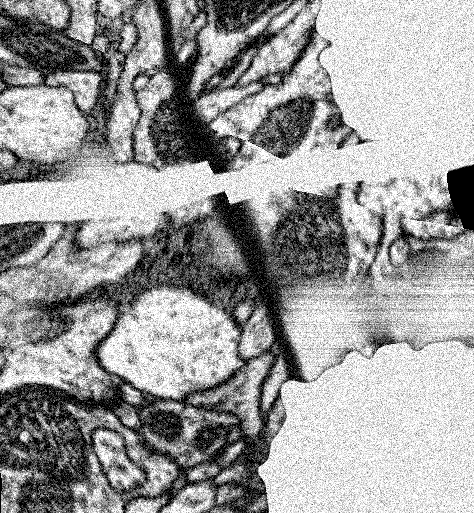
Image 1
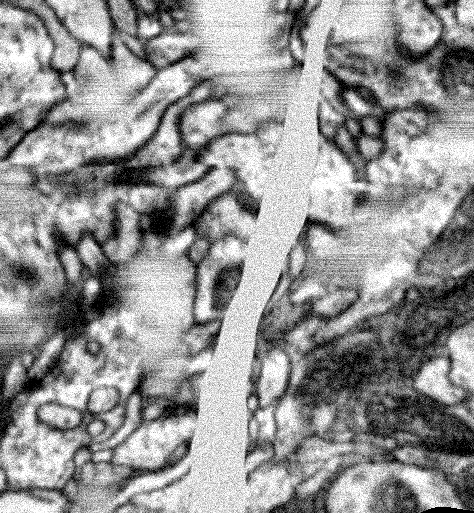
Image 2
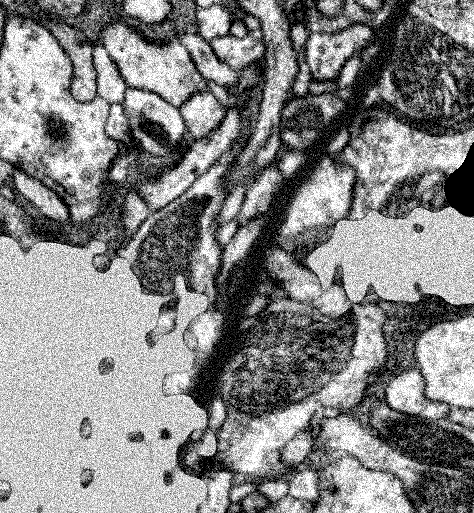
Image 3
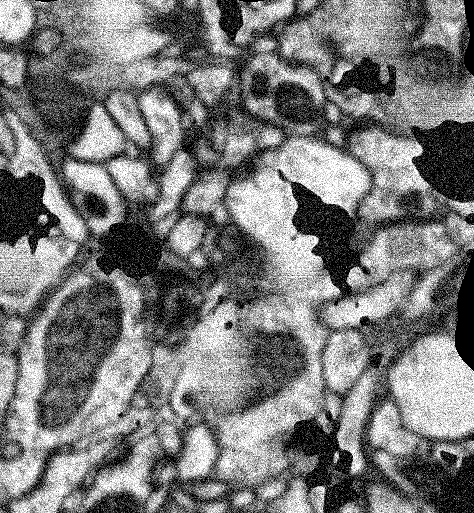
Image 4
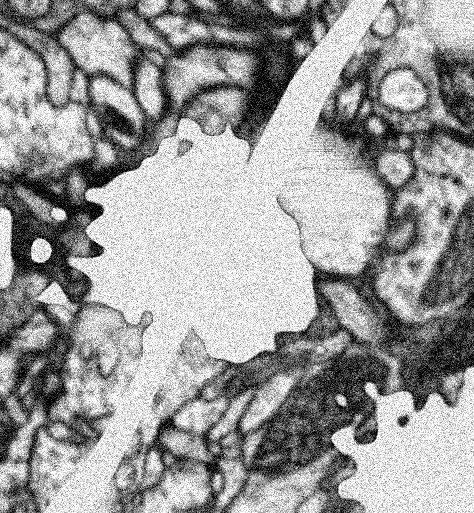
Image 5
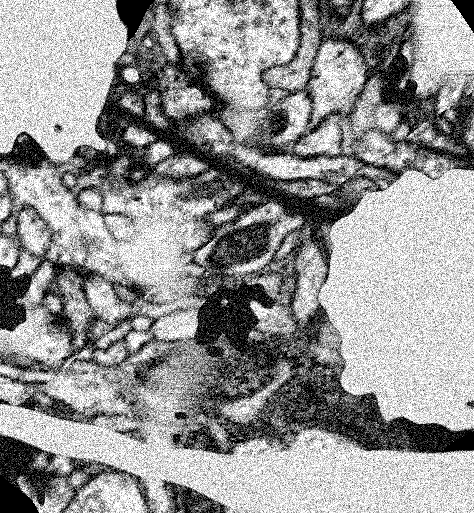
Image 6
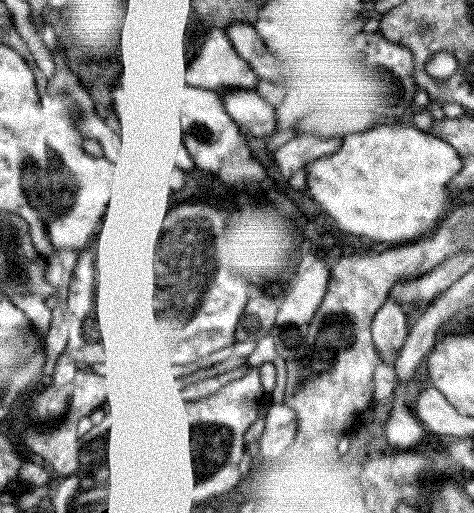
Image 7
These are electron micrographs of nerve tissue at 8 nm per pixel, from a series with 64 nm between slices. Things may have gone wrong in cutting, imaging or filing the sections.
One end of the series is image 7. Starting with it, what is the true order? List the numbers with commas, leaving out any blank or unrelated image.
7, 4, 1, 3, 5, 6, 2

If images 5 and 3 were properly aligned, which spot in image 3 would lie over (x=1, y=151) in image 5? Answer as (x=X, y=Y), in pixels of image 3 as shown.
(x=11, y=141)

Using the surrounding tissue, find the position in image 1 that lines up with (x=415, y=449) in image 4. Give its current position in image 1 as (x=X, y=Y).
(x=51, y=74)

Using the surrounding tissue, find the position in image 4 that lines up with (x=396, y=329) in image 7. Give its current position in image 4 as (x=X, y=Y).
(x=354, y=349)

